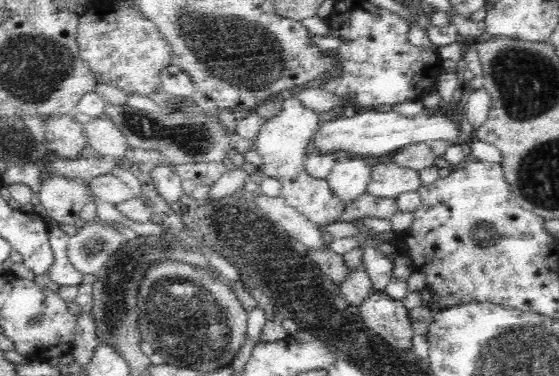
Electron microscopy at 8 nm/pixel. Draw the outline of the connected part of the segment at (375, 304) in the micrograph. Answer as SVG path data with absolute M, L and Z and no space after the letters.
M372 291L357 307L363 323L392 347L408 350L413 332L409 310L402 301L394 301L385 291Z

